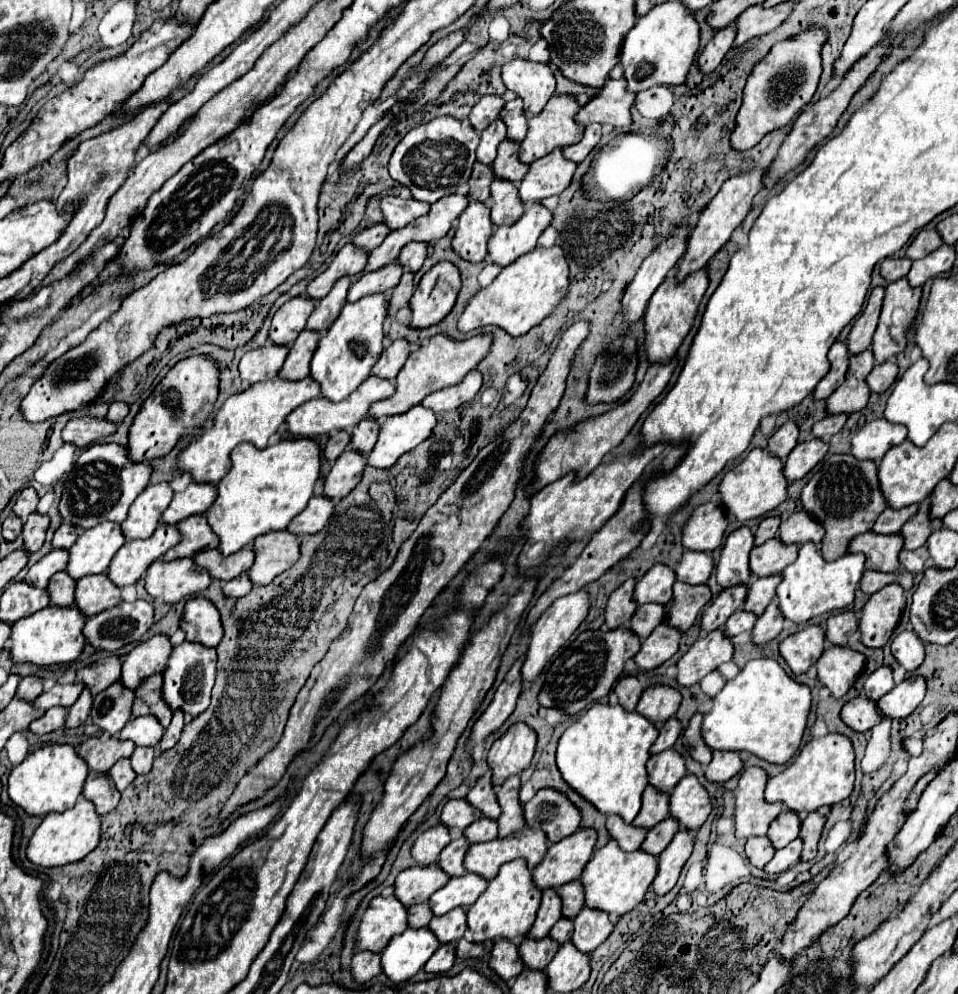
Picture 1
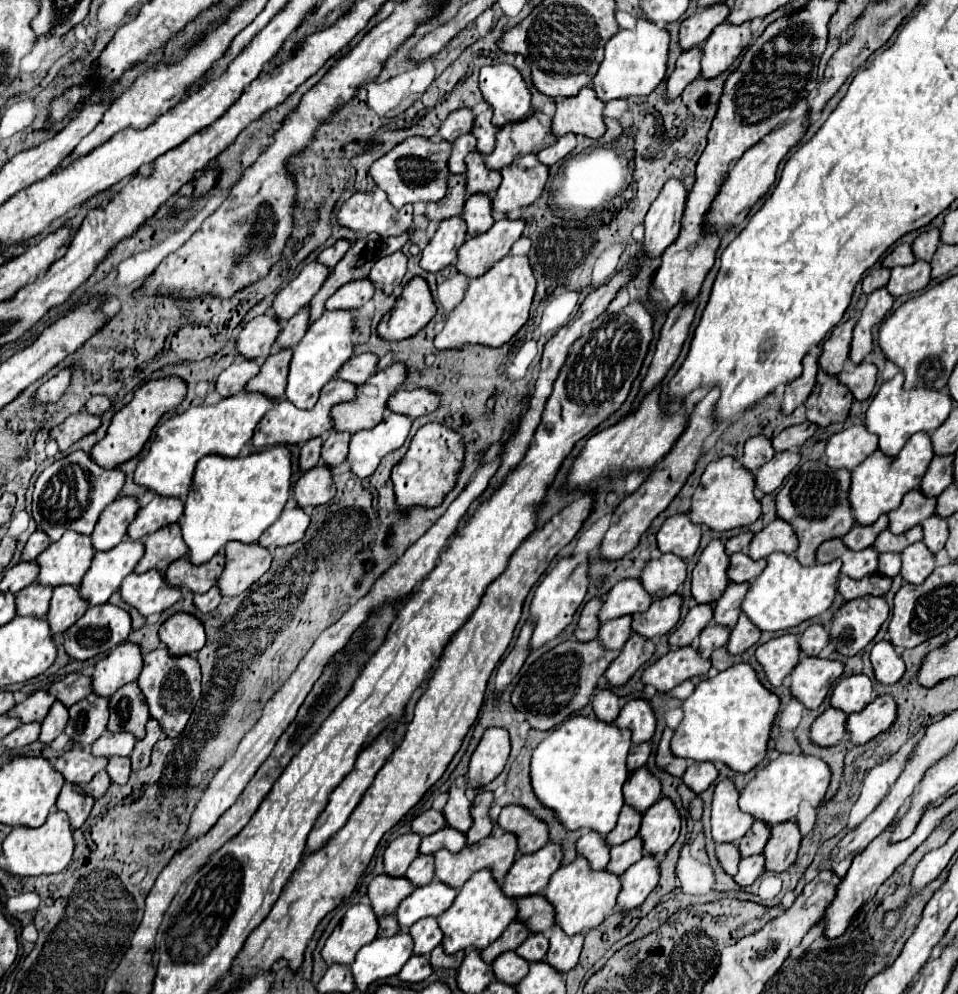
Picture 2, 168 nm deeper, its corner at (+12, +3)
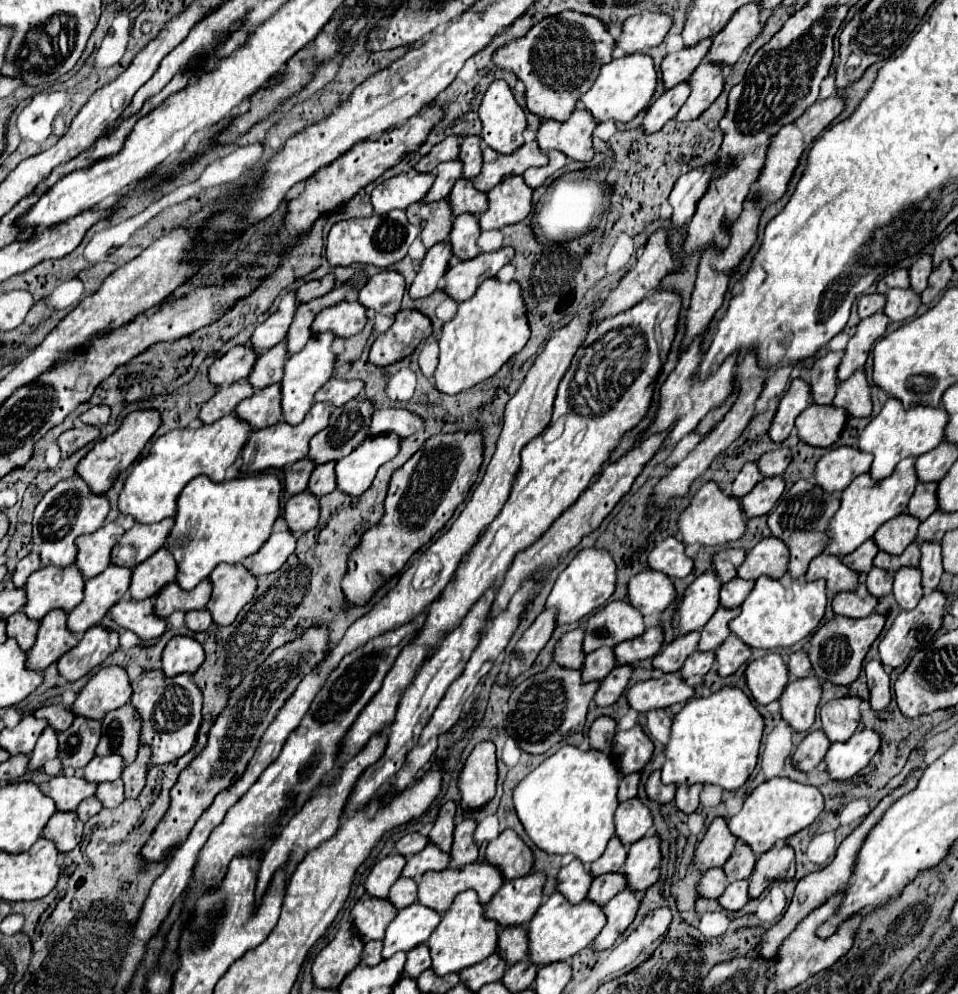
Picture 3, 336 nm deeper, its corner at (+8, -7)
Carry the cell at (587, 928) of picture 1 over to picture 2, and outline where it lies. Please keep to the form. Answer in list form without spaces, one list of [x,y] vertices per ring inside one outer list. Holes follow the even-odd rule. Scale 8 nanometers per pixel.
[[[553,928],[545,960],[549,962],[549,966],[553,970],[557,970],[559,974],[565,974],[565,972],[573,970],[573,966],[577,966],[581,946],[583,946],[583,934],[577,934],[575,938],[565,938],[565,934],[561,934],[561,930]]]

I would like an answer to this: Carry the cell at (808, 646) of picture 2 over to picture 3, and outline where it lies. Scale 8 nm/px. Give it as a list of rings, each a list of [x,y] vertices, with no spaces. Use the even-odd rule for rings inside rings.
[[[799,650],[799,652],[793,652],[787,660],[789,664],[789,674],[795,676],[795,678],[805,678],[811,674],[811,660],[807,656],[805,650]]]

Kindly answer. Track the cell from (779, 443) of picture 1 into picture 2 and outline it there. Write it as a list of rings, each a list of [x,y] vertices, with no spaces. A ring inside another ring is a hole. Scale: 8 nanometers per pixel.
[[[755,436],[749,438],[743,450],[743,458],[741,458],[741,466],[749,472],[755,472],[757,468],[761,468],[765,462],[769,462],[773,458],[775,450],[771,446],[771,440],[765,436]]]

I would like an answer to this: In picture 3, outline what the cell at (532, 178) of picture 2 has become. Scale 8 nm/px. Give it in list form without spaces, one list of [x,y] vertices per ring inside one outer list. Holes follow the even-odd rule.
[[[523,176],[505,178],[489,194],[489,210],[479,216],[481,230],[503,228],[525,220],[533,208],[533,188],[529,188]]]

